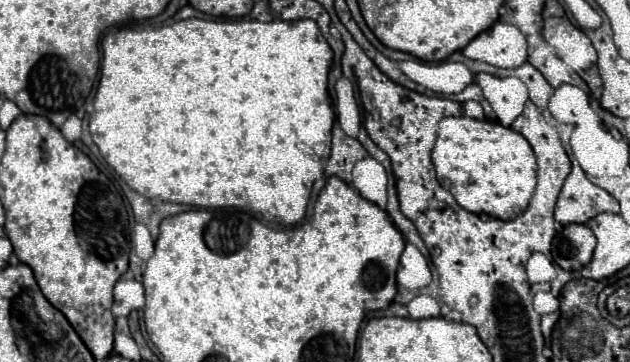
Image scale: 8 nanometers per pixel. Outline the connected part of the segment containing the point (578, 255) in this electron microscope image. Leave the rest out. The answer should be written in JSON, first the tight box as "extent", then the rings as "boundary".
{"extent":[550,223,596,271],"boundary":[[[572,223],[556,233],[550,255],[554,263],[558,263],[562,269],[576,271],[590,263],[594,247],[596,247],[596,237],[592,229],[584,223]]]}

